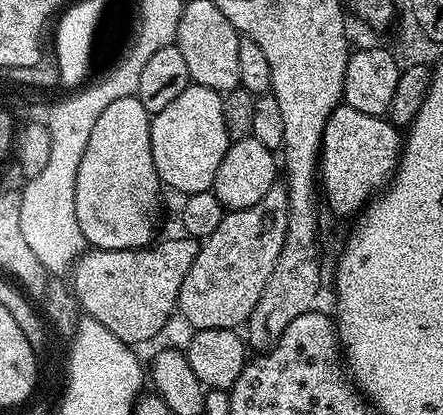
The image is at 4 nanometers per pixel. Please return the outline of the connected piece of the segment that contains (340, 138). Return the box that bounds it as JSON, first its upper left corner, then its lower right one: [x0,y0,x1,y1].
[320,105,404,216]

